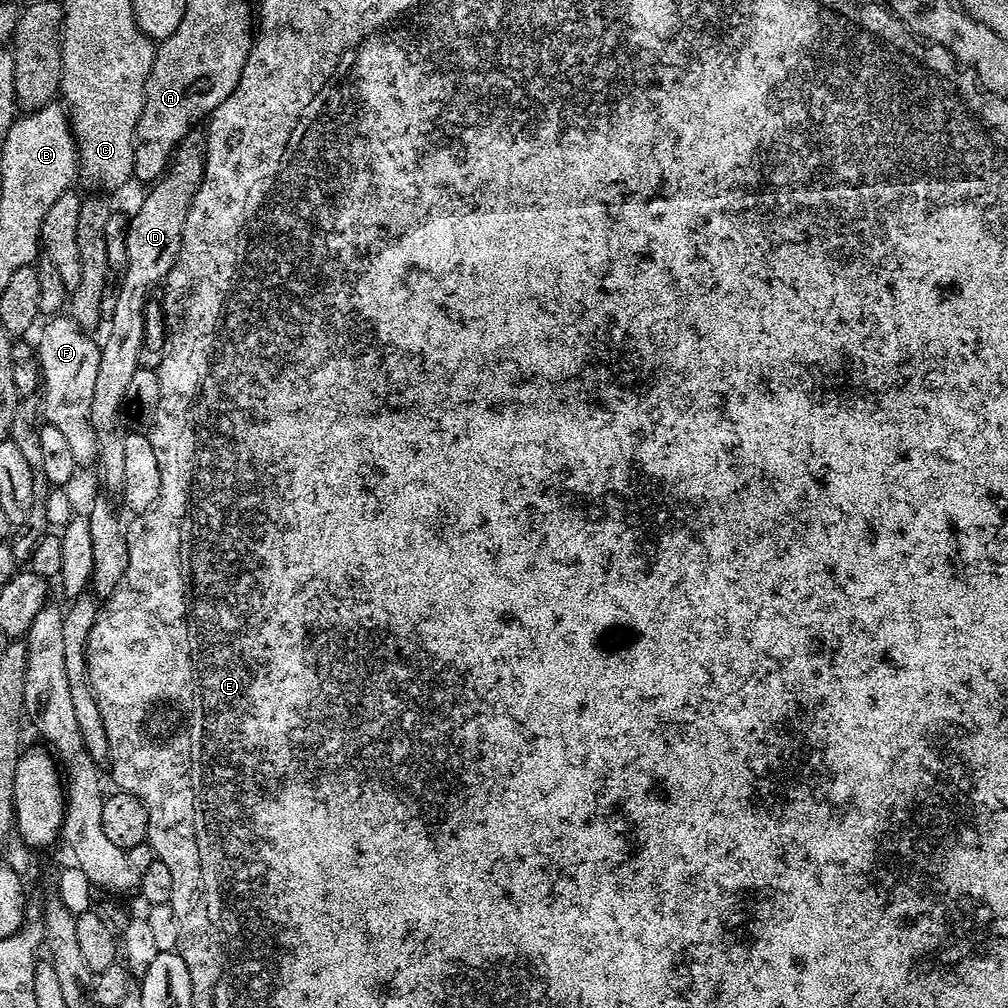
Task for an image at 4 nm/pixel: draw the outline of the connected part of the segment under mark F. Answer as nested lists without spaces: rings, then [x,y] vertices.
[[[61,314],[41,330],[40,344],[38,343],[42,373],[42,416],[46,423],[62,433],[70,451],[74,453],[77,466],[95,465],[98,454],[94,426],[90,426],[90,405],[98,379],[100,344],[88,336],[91,335],[85,329],[78,327],[67,315]]]

